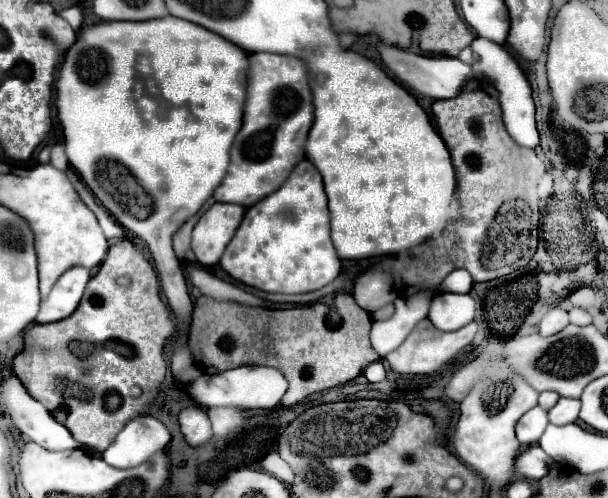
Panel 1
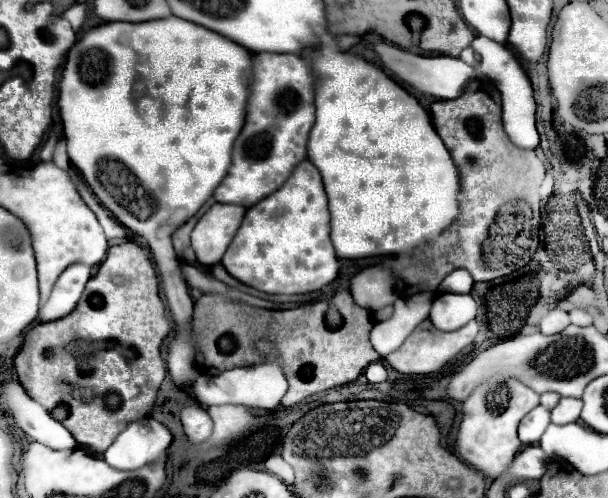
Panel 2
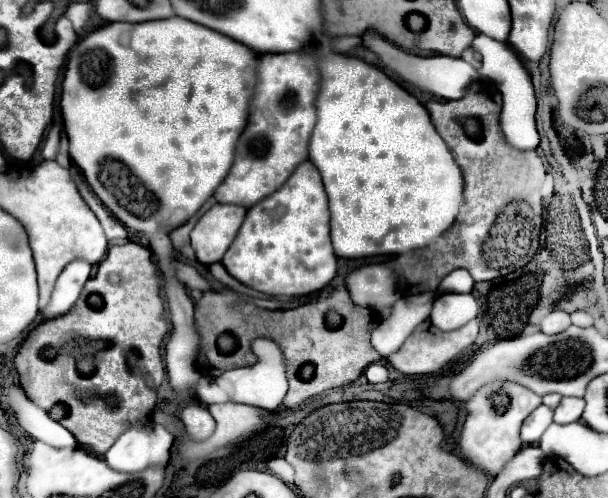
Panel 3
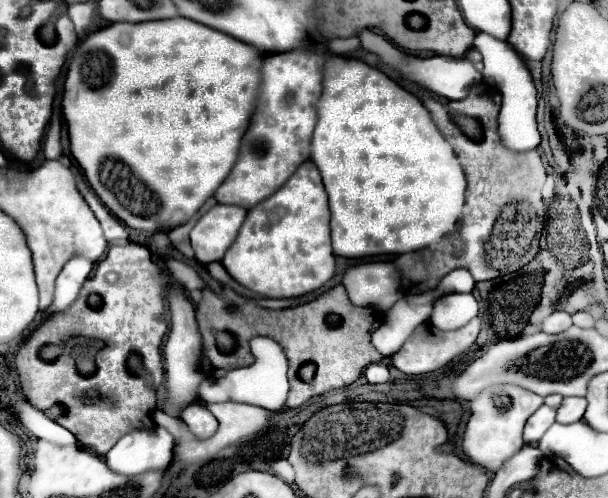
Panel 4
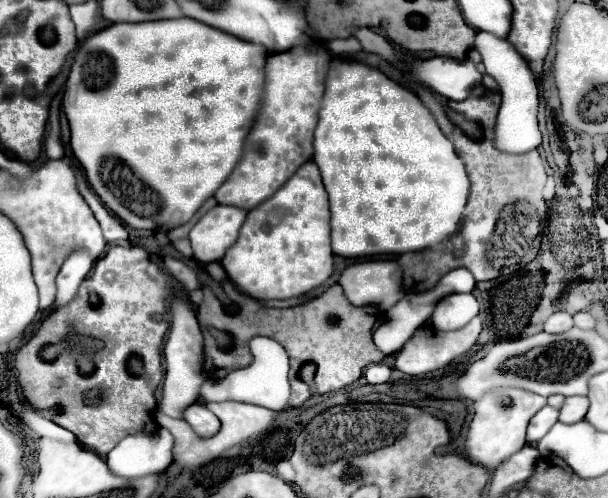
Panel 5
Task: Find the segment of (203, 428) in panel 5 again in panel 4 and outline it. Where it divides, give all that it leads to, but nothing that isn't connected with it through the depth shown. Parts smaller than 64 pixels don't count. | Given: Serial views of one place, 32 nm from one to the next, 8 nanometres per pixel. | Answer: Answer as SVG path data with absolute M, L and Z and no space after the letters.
M194 402L182 410L182 420L190 426L196 438L210 438L218 430L218 420L202 402Z

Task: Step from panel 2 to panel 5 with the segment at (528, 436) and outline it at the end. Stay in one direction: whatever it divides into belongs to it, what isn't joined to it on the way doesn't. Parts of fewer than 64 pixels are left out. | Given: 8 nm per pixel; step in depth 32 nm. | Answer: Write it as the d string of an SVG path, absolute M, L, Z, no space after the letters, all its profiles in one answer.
M544 406L532 420L530 420L530 426L528 426L528 444L536 444L556 422L558 422L558 416L560 416L560 410L558 408L552 408L552 406Z

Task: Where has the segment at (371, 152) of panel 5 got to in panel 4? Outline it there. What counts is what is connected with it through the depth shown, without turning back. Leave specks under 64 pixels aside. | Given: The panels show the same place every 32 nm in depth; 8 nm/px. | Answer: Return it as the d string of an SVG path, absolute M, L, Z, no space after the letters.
M336 54L326 58L322 86L310 158L318 166L330 196L334 254L344 258L406 254L450 234L462 212L468 182L450 142L440 134L422 102L378 68Z

